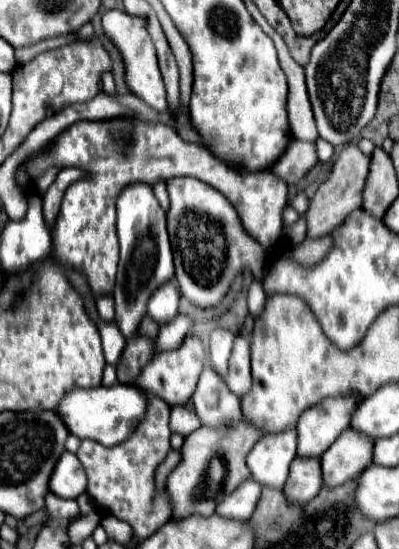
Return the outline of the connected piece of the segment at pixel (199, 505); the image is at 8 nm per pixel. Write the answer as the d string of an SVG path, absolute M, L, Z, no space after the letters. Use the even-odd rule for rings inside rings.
M241 421L237 427L231 429L209 429L209 427L199 427L191 435L185 437L185 443L181 447L181 463L173 469L173 473L167 477L167 495L171 501L173 509L173 519L185 519L193 513L209 517L213 515L217 503L235 491L243 481L249 479L249 469L245 465L245 457L255 445L255 441L261 439L261 433L253 429L247 421ZM213 457L219 457L225 469L225 477L217 485L217 489L207 489L207 471L209 463Z

